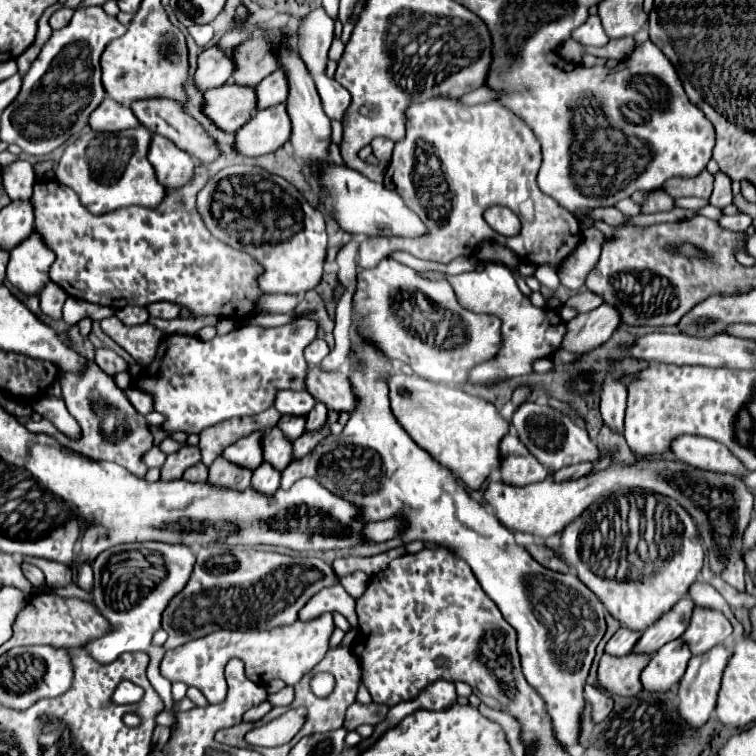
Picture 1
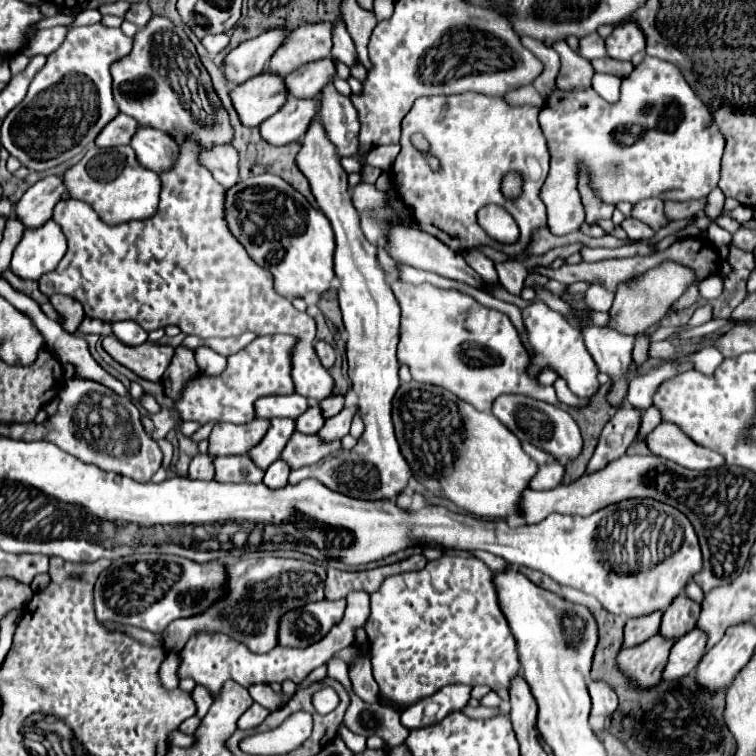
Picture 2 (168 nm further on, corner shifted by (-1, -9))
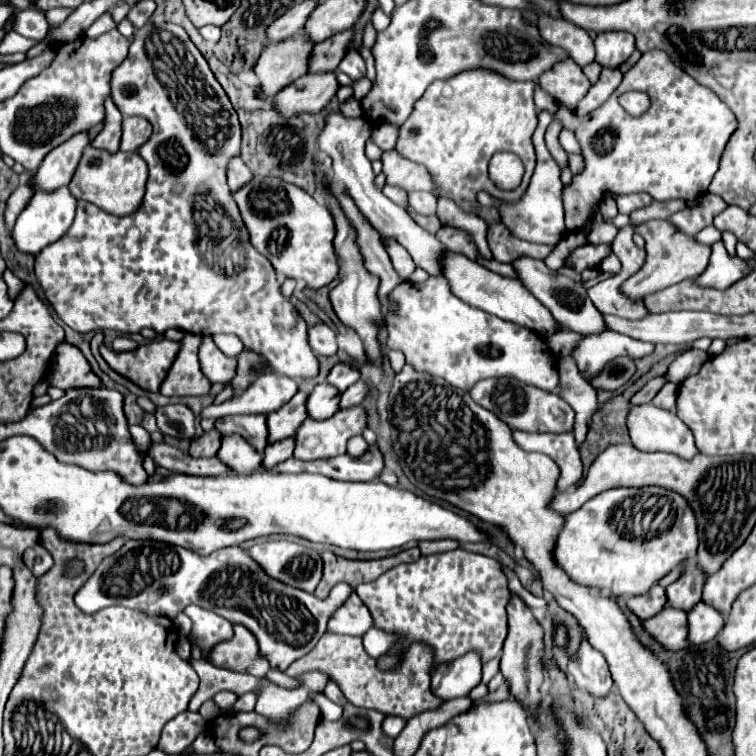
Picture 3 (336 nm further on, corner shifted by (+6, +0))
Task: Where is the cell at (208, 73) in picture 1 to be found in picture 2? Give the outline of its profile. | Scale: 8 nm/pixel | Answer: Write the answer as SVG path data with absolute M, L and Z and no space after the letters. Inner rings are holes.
M265 31L255 39L243 41L239 47L229 51L223 59L221 71L231 85L245 83L247 79L259 75L269 57L277 51L277 47L283 43L285 31Z

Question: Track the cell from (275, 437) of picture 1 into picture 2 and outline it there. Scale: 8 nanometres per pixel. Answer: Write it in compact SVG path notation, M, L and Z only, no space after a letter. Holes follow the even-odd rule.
M293 433L291 439L287 441L281 459L291 467L291 469L299 469L305 465L313 465L319 459L323 459L325 455L333 453L341 449L339 441L333 443L323 443L319 441L317 435L301 435L301 433Z

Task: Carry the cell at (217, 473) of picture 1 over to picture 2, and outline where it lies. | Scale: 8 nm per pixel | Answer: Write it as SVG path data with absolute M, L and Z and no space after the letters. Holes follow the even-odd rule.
M247 455L215 457L215 481L219 483L259 483L263 475Z

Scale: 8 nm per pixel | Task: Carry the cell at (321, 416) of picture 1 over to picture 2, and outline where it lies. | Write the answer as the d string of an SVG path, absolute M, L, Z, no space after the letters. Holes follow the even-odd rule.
M333 395L333 397L325 399L325 401L321 401L319 407L321 407L321 411L323 411L323 417L329 419L329 417L337 415L337 413L343 409L343 401L345 401L345 397L341 397L341 395Z

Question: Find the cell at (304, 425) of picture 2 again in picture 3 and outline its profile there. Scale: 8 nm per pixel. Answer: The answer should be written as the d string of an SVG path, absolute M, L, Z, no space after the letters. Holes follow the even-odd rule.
M328 382L318 384L308 398L308 414L314 420L326 420L340 410L338 402L340 402L340 392L336 386Z

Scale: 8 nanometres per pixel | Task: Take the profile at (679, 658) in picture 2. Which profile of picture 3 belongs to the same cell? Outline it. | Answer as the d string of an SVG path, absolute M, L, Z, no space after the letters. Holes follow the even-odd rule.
M698 602L688 612L688 624L690 624L688 642L700 646L718 636L718 632L724 628L724 618L720 612L716 612L716 608L708 606L706 602Z

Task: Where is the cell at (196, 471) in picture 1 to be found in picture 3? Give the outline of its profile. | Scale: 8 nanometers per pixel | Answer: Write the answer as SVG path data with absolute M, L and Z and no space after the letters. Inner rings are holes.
M212 428L210 432L204 432L200 438L196 438L190 444L190 454L196 458L198 456L216 456L220 442L222 442L222 434L216 428Z

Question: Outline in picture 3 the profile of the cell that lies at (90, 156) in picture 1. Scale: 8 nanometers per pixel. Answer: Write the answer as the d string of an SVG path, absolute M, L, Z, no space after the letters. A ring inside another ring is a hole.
M88 146L84 150L80 166L70 182L70 192L76 200L92 202L108 214L126 216L126 214L132 214L142 204L146 178L148 178L146 162L136 152L134 154L128 154L128 152L108 154L104 150Z

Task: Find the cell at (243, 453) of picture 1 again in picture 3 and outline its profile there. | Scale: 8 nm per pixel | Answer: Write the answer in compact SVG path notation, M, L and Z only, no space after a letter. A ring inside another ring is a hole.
M298 390L286 406L268 414L268 430L270 430L268 442L276 442L276 440L282 440L282 438L296 434L296 430L308 418L306 400L308 400L308 392Z

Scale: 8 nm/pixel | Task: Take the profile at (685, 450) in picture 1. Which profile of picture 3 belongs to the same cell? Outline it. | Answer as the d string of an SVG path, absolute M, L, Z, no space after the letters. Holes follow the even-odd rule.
M652 404L632 406L626 418L626 426L628 426L632 444L642 452L672 452L682 458L692 458L698 452L690 428L670 410L662 410Z

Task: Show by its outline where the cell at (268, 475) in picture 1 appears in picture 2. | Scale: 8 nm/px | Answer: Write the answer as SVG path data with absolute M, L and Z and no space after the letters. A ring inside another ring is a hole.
M275 461L269 465L269 469L265 471L265 477L263 477L263 483L271 489L279 489L283 485L287 485L287 477L289 477L289 467L287 463L283 461Z

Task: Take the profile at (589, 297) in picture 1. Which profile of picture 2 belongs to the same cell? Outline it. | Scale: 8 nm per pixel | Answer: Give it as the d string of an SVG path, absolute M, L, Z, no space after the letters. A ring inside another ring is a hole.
M593 285L585 293L585 303L593 311L609 311L609 307L613 303L613 293L601 285Z

